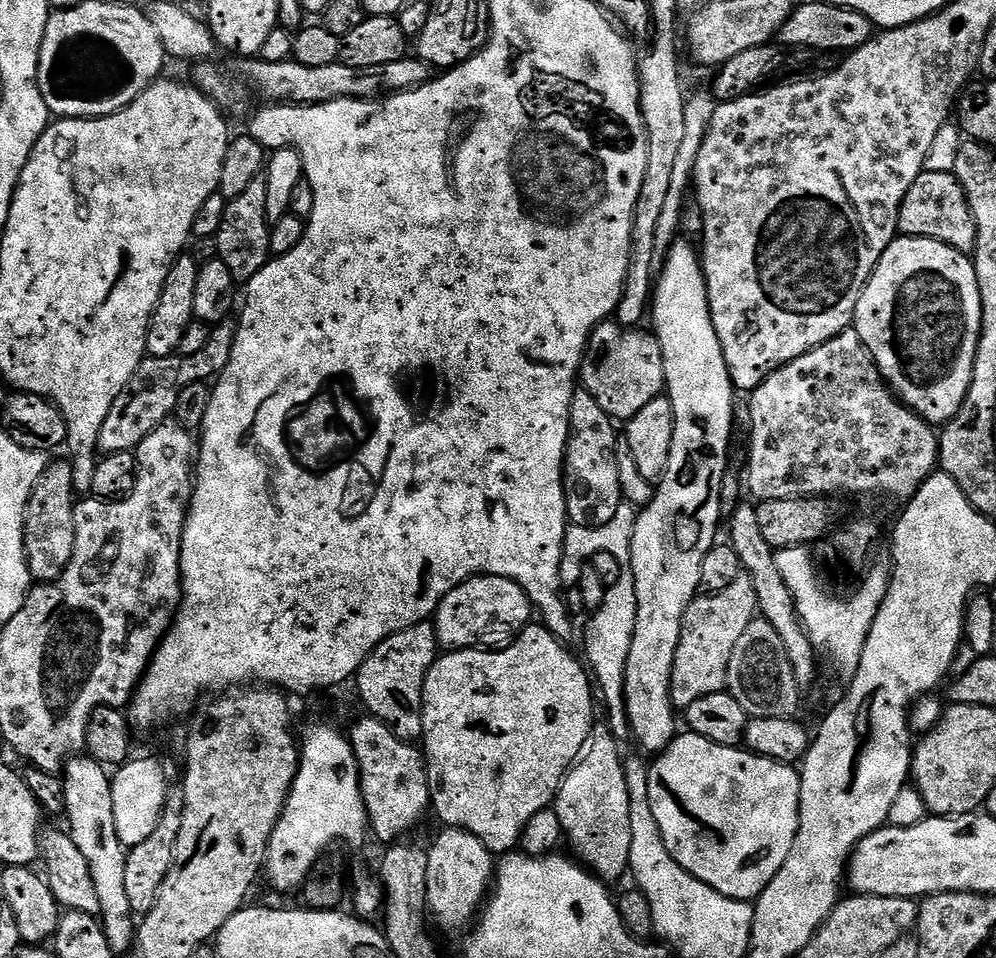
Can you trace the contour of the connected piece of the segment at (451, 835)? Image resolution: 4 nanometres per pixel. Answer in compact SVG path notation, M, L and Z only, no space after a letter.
M445 827L440 831L444 832L438 833L436 841L428 848L428 910L431 919L436 919L444 928L467 929L477 919L489 895L494 880L494 853L477 836L466 830Z

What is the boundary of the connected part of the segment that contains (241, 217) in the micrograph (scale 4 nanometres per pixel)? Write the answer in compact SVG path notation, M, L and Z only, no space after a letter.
M264 176L254 178L238 198L227 201L222 214L222 226L218 226L214 237L216 243L215 255L230 270L230 274L238 282L247 282L266 266L272 251L270 250L270 234L272 224L266 214L266 182Z

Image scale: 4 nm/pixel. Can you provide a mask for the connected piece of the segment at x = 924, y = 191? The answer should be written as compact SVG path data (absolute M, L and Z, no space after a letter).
M925 171L917 178L914 186L906 190L906 198L902 198L898 232L900 236L937 240L965 254L975 249L976 224L972 220L972 212L968 209L968 196L953 173Z

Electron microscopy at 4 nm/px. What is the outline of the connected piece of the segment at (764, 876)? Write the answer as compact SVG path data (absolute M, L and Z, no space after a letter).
M689 731L677 735L653 760L656 761L646 776L650 786L650 810L654 810L654 822L658 822L658 830L662 830L662 842L670 858L674 858L682 870L726 898L739 900L742 894L748 894L744 892L759 894L766 890L774 874L782 870L782 862L786 862L798 834L799 771L793 765L757 756L740 746L718 746Z

